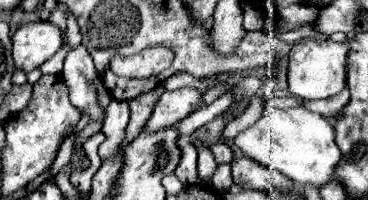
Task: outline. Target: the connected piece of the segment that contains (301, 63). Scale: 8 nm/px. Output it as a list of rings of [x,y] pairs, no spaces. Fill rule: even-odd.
[[[301,40],[297,42],[289,52],[289,92],[303,100],[319,100],[335,96],[337,92],[347,86],[345,82],[345,60],[347,60],[347,44],[345,42],[333,42],[333,40]]]

